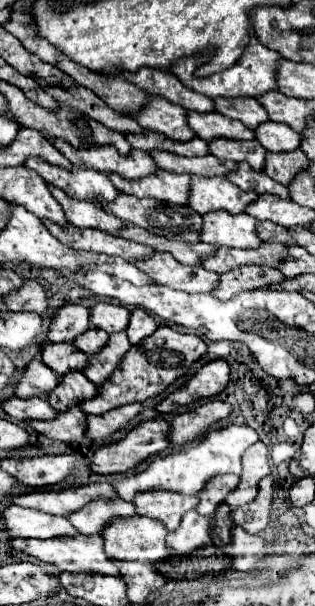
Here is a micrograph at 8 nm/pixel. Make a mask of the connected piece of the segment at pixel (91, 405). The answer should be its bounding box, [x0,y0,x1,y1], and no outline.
[81,326,207,414]

